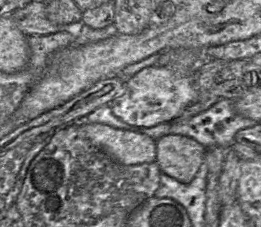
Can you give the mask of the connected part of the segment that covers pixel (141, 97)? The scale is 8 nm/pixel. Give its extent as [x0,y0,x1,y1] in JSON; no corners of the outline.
[108,66,193,128]

